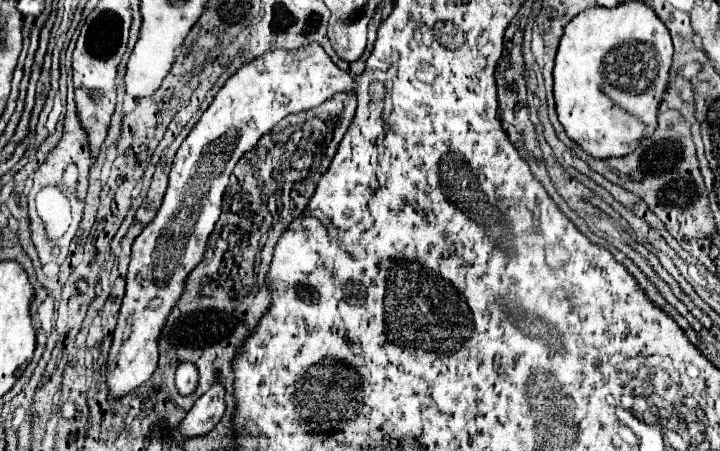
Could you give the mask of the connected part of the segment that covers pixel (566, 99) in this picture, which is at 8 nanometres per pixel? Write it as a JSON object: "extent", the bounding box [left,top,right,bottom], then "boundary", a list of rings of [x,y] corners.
{"extent":[554,1,672,159],"boundary":[[[642,1],[622,3],[614,9],[590,7],[564,27],[554,59],[554,101],[558,121],[566,135],[596,159],[624,157],[656,129],[656,113],[668,85],[672,65],[672,39],[666,25]]]}

